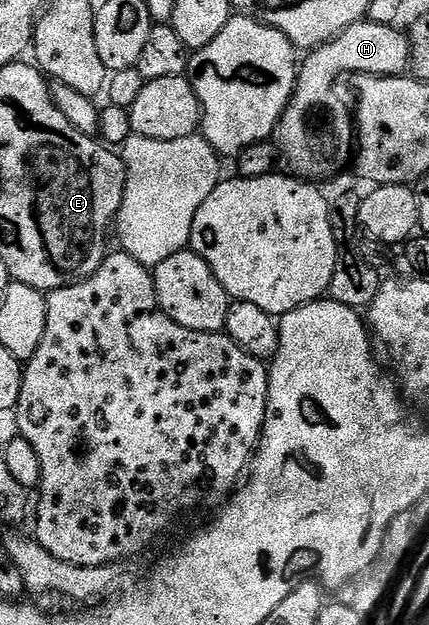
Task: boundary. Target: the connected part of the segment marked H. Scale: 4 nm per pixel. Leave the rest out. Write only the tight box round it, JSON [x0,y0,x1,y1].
[272,20,410,180]

